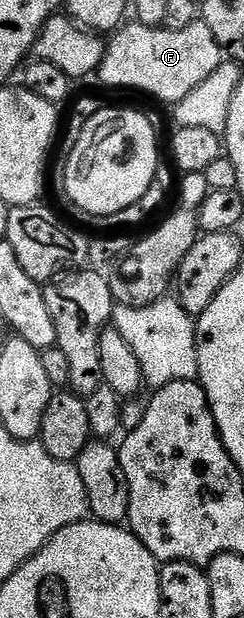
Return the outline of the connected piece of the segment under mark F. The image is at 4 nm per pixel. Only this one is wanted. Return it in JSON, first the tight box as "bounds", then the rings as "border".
{"bounds":[97,20,225,104],"border":[[[201,20],[189,24],[189,28],[169,30],[158,26],[142,26],[140,22],[132,21],[124,24],[110,35],[103,52],[103,63],[99,65],[97,78],[100,78],[107,86],[124,86],[127,90],[144,90],[163,102],[174,104],[185,100],[197,84],[202,84],[212,72],[225,60],[223,47],[217,44],[213,32]]]}

